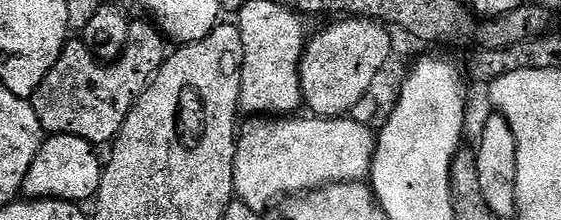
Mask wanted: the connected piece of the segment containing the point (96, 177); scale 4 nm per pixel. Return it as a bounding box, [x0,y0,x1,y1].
[23,134,102,204]

